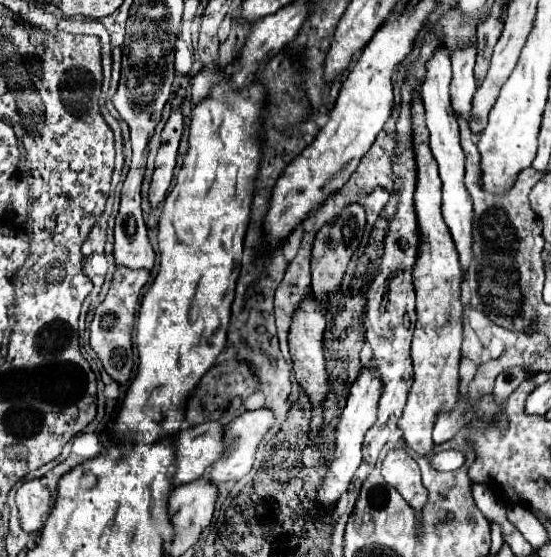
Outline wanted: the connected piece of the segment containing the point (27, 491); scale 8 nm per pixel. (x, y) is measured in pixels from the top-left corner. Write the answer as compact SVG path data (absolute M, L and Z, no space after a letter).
M40 479L24 481L16 491L16 505L22 529L36 533L50 513L50 491Z

